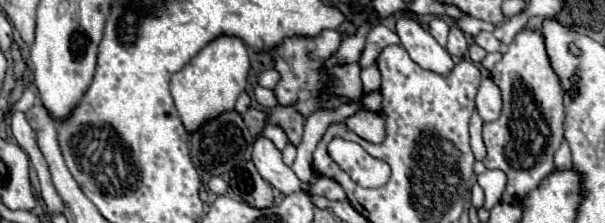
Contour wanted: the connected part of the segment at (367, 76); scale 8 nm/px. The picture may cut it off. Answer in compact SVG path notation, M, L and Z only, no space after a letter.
M368 66L362 70L362 84L364 84L364 92L372 92L372 90L380 88L378 66Z

